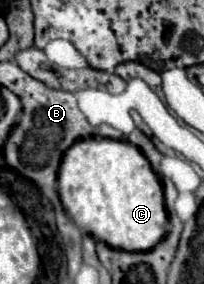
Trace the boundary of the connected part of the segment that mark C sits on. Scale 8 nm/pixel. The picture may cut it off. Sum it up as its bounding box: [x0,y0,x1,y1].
[59,137,167,251]

